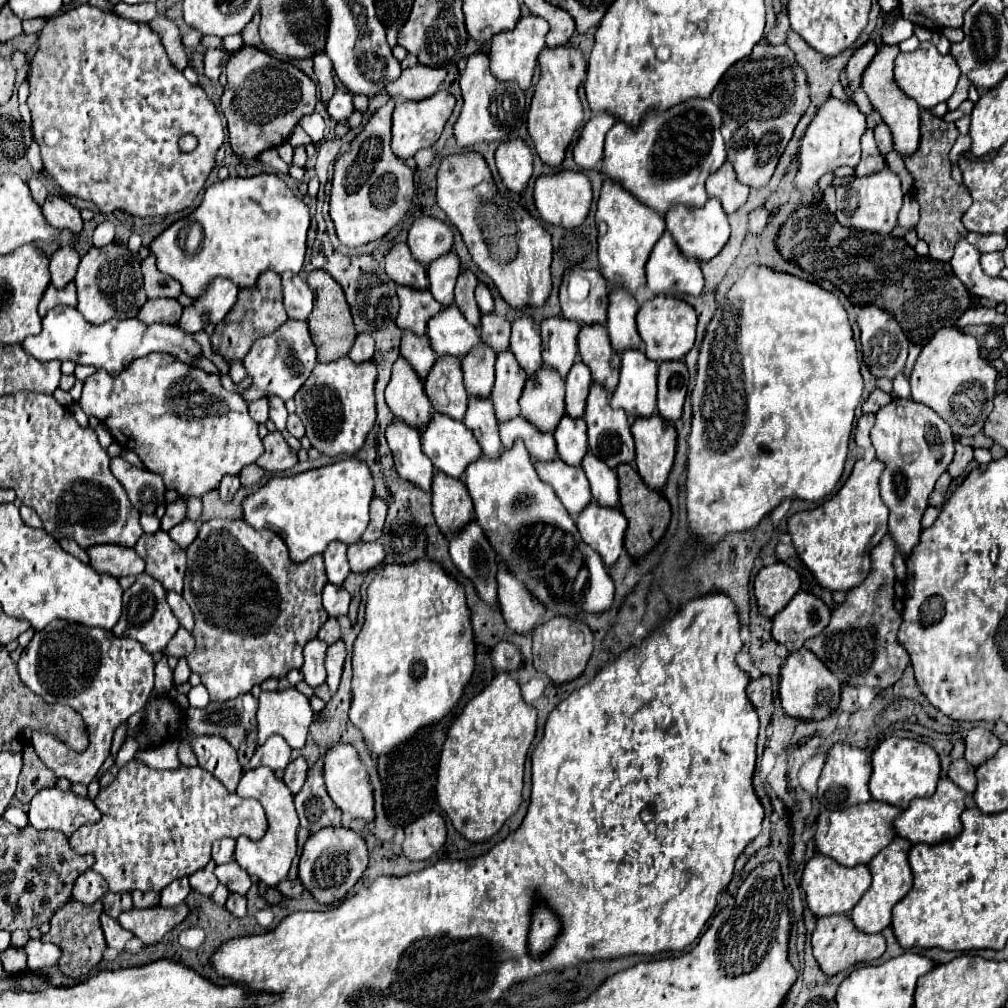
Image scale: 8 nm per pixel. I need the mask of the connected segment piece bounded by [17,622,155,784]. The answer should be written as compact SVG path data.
M51 622L47 628L35 632L27 648L23 650L19 662L17 662L17 672L19 678L43 700L51 704L69 704L75 712L81 714L85 722L85 730L89 734L89 746L83 752L77 752L69 746L65 746L59 738L47 732L33 732L31 742L39 754L39 758L49 766L57 776L67 778L69 782L79 782L79 784L89 784L103 762L109 756L111 750L111 740L115 728L125 722L131 714L141 710L153 690L153 672L155 672L155 660L151 652L145 652L143 646L131 638L117 638L111 634L111 630L99 630L99 628L87 628L77 622Z

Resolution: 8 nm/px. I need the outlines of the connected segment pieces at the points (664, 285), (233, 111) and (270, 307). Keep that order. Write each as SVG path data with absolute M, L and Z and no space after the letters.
M669 232L659 238L645 270L647 286L653 294L687 292L699 296L703 290L703 272L699 262L695 262L695 258L683 258Z
M243 46L227 58L227 86L221 110L227 118L231 148L237 156L255 158L263 150L277 148L289 138L303 114L313 114L317 96L315 82L289 62L277 60L253 46Z
M269 270L267 274L259 276L259 282L251 290L241 290L239 292L237 304L231 308L227 318L217 324L215 334L211 336L213 350L219 352L227 362L231 362L235 358L241 360L257 338L273 334L285 320L287 320L287 312L283 308L281 276L271 274L271 270Z

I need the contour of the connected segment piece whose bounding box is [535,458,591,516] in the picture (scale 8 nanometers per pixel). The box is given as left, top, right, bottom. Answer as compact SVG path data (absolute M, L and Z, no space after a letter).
M555 458L555 462L535 462L535 470L543 482L553 486L571 516L577 516L591 502L589 482L581 466L567 466L561 458Z

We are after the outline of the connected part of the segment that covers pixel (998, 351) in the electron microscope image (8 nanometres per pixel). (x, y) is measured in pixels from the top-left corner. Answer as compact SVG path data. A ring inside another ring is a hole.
M967 326L963 328L963 334L975 336L979 342L979 354L983 360L997 360L1005 350L1005 338L1003 338L1003 328L1001 326Z

